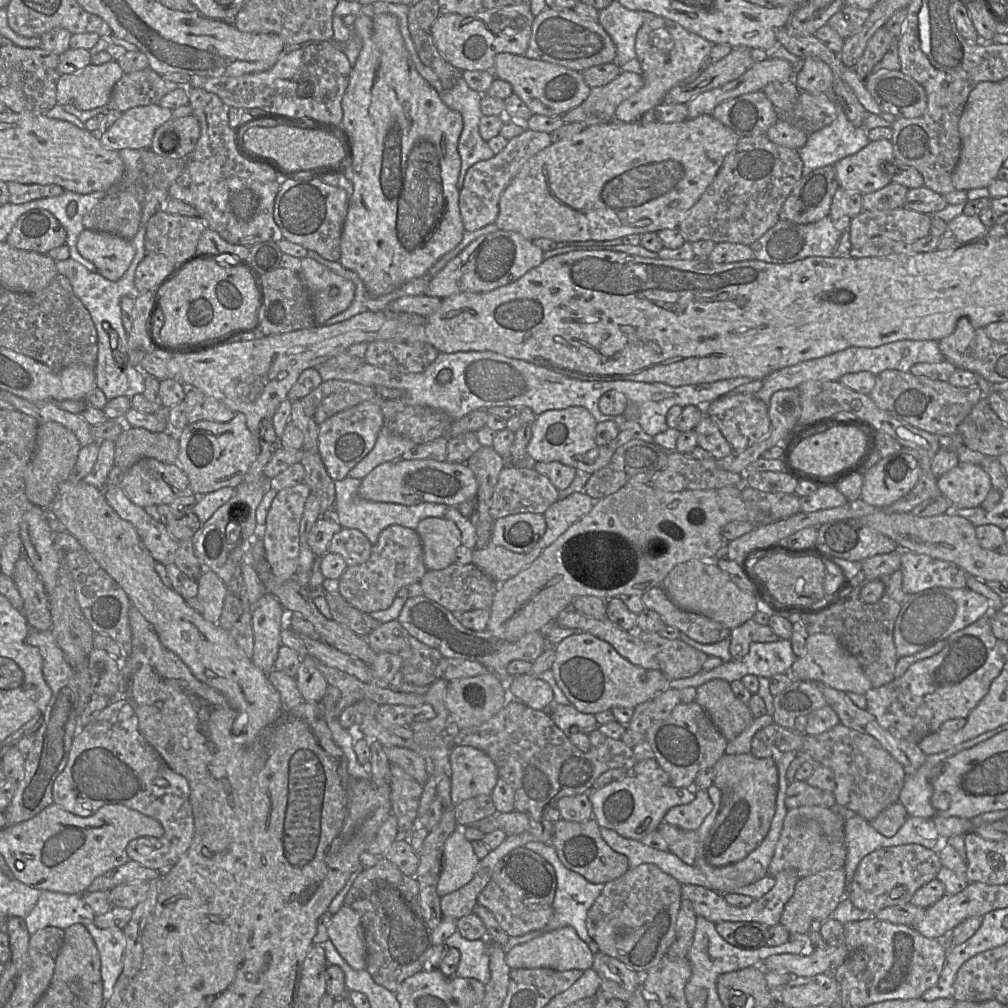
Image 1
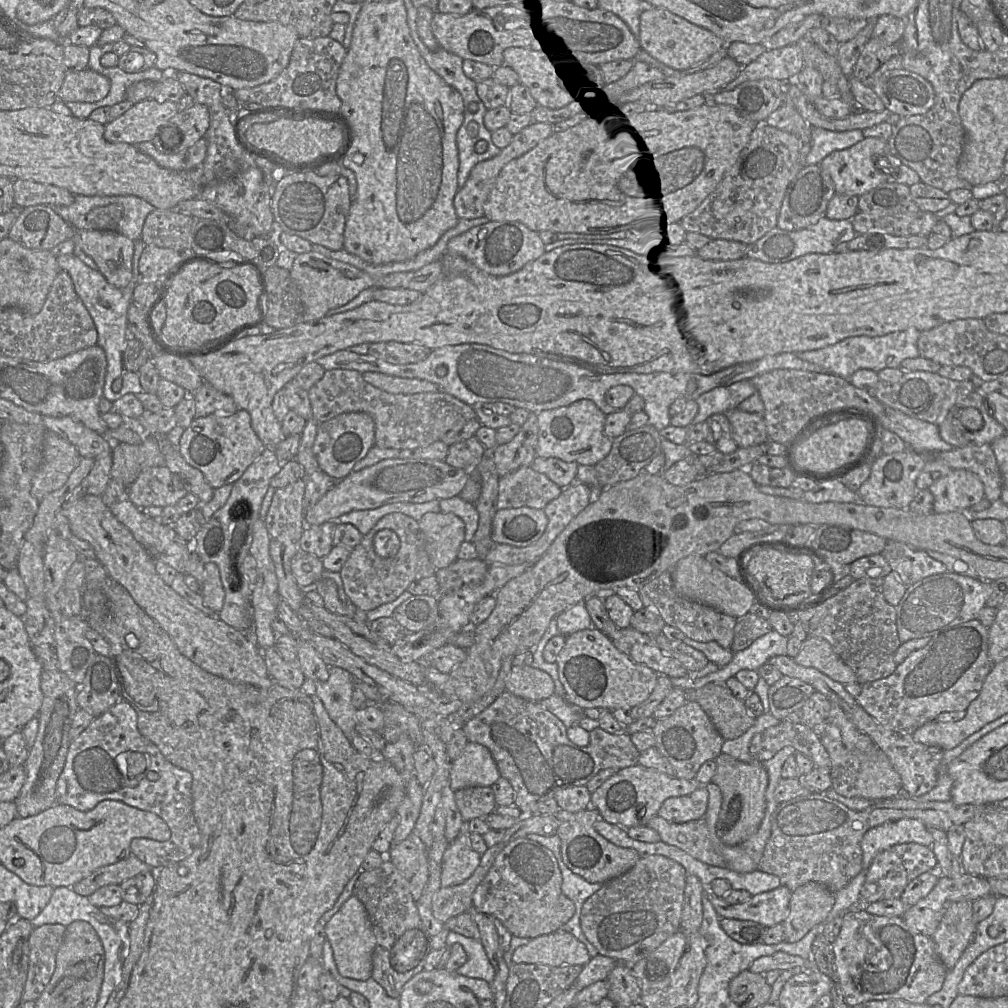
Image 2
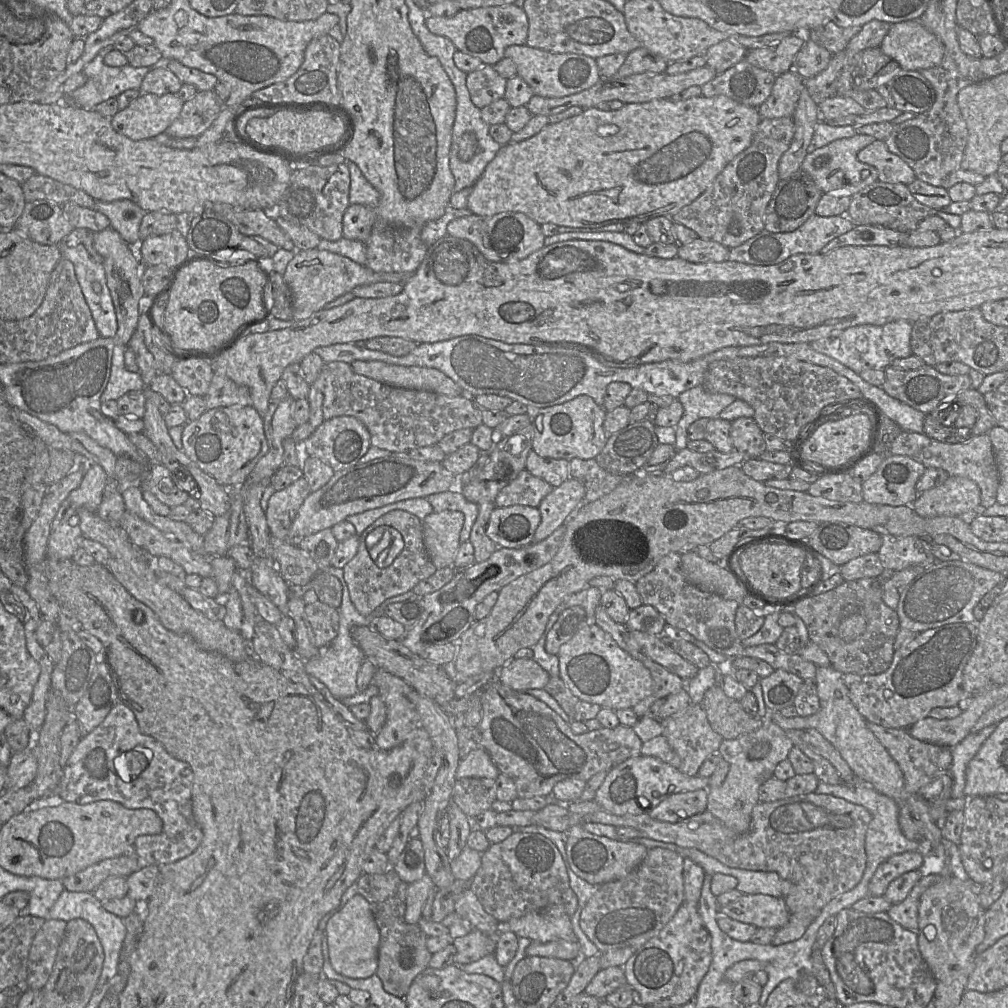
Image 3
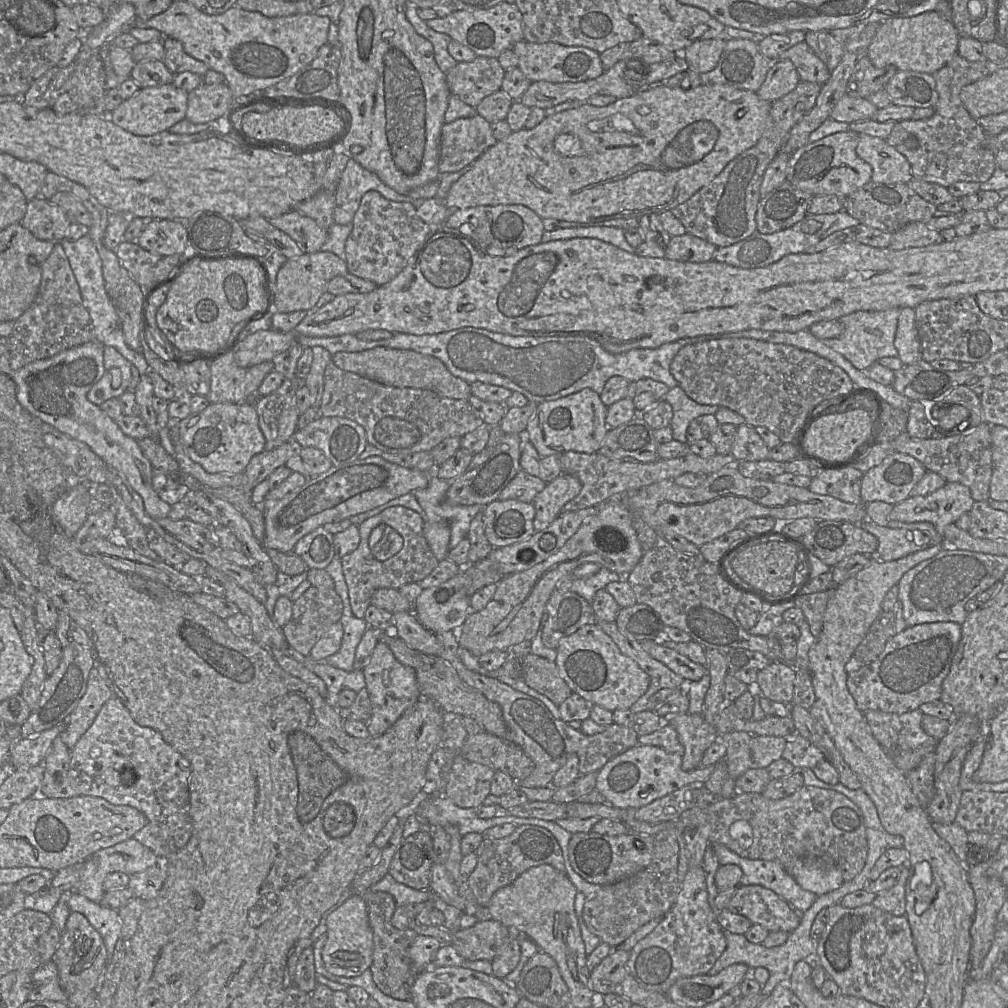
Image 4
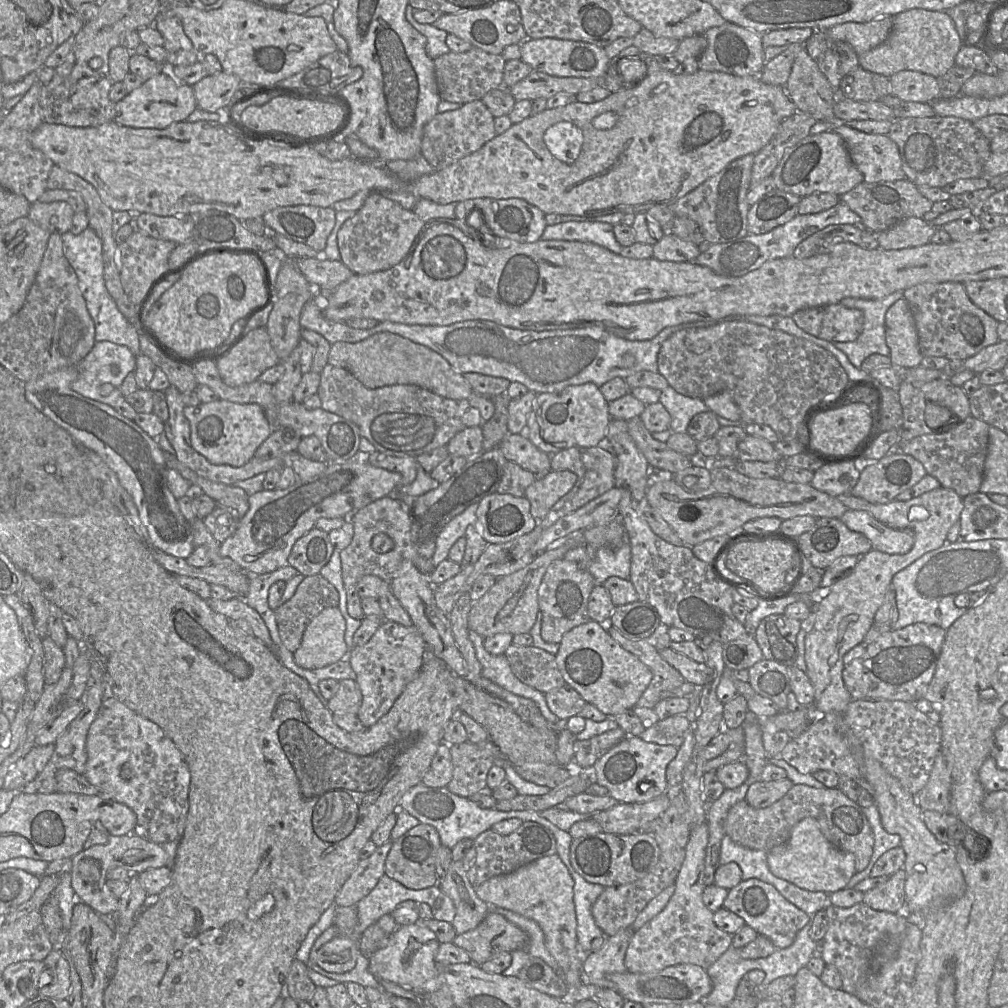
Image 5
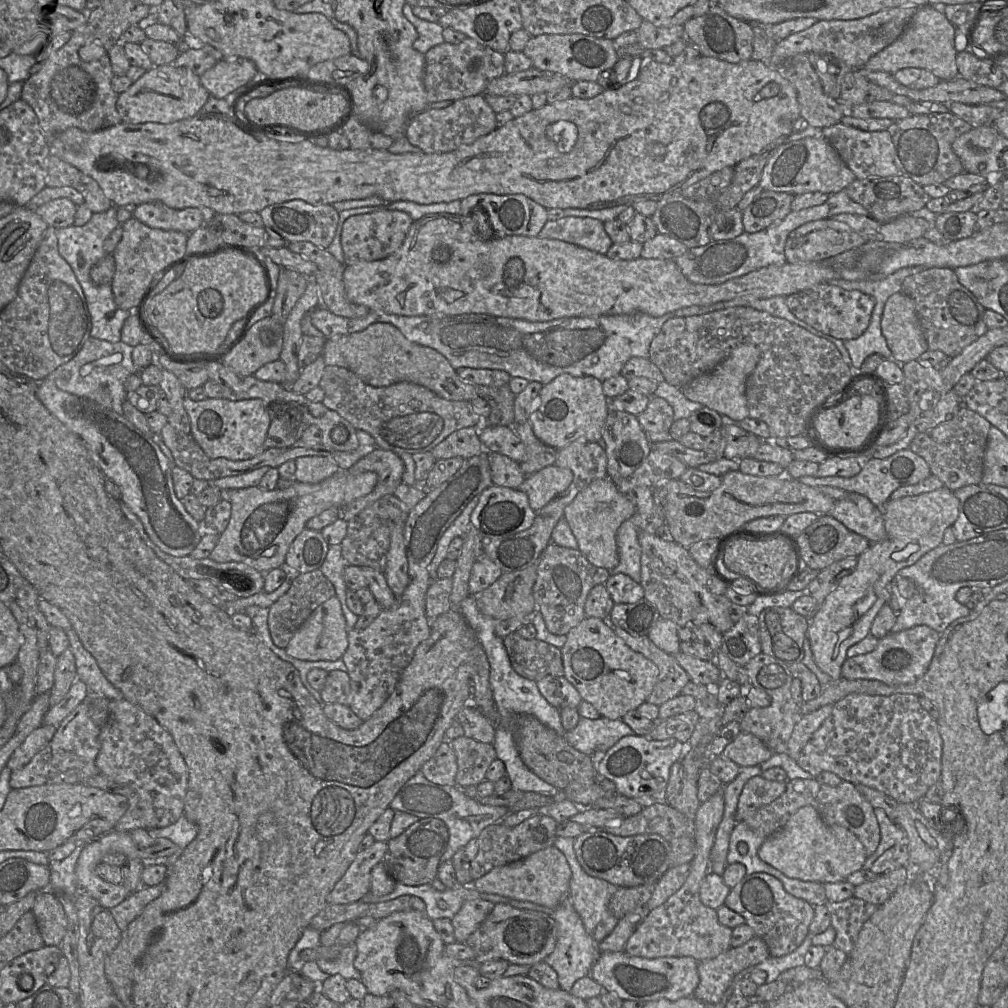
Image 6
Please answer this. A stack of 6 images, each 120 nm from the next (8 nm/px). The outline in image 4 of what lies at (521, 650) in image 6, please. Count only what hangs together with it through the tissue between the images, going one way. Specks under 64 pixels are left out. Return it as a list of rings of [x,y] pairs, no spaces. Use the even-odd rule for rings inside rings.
[[[529,653],[520,658],[521,677],[537,692],[547,696],[559,706],[573,692],[561,678],[555,662]]]

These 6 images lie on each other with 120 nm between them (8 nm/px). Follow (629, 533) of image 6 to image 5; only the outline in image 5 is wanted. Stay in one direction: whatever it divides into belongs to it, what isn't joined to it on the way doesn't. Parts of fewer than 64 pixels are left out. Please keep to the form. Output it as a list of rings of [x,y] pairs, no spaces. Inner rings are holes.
[[[627,534],[627,541],[620,547],[617,549],[599,548],[594,559],[583,566],[592,575],[595,585],[603,585],[611,576],[630,580],[631,558],[631,547]]]

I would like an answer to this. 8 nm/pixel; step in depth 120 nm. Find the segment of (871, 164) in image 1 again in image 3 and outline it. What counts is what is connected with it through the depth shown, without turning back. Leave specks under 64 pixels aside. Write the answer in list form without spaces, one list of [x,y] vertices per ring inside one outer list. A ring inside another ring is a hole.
[[[855,134],[850,138],[842,138],[808,152],[802,162],[801,170],[808,173],[815,184],[826,194],[845,194],[853,196],[865,187],[878,181],[877,169],[858,160],[858,152],[873,143],[876,139],[870,135]]]

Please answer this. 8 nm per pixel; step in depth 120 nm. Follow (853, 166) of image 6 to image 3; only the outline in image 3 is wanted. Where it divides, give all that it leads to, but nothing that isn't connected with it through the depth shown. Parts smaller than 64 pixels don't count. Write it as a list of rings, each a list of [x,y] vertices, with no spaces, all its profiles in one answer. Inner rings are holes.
[[[876,139],[861,149],[857,158],[877,169],[878,181],[909,185],[916,179],[913,169],[899,156],[891,153],[882,140]]]

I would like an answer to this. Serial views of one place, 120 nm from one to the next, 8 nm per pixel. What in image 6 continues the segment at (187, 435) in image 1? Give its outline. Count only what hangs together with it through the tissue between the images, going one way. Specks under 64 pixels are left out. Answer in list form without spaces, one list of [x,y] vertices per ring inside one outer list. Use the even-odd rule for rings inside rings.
[[[186,396],[183,405],[190,419],[192,436],[209,458],[248,460],[265,450],[264,442],[272,419],[270,406],[261,399],[193,401]]]

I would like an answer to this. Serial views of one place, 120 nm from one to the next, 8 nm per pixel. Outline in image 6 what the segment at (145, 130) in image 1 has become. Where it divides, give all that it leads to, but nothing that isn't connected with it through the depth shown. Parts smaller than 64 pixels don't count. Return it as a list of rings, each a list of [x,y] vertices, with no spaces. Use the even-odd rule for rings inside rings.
[[[174,64],[153,66],[124,92],[118,95],[116,109],[124,123],[154,122],[169,124],[193,117],[210,98],[200,76],[186,67]]]

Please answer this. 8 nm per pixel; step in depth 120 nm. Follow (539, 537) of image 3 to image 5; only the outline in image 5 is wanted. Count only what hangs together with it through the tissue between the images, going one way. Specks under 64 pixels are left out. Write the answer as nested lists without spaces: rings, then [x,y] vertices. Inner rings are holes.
[[[551,470],[538,476],[525,491],[531,505],[531,515],[536,520],[543,519],[553,505],[574,487],[576,481],[577,475],[569,470]]]

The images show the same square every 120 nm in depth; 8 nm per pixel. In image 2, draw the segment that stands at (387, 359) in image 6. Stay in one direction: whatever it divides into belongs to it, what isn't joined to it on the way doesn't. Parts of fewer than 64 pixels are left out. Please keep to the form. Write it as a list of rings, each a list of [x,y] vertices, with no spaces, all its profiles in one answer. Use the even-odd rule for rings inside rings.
[[[364,372],[362,377],[372,386],[391,394],[416,394],[439,391],[436,384],[417,378],[402,378],[380,372]]]

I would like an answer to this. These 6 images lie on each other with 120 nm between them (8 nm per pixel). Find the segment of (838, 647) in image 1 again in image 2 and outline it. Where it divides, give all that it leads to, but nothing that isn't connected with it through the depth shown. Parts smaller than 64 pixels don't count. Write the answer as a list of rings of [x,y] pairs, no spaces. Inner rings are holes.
[[[808,636],[794,661],[804,667],[812,667],[832,680],[843,685],[857,683],[853,670],[834,652],[832,646],[824,639]]]

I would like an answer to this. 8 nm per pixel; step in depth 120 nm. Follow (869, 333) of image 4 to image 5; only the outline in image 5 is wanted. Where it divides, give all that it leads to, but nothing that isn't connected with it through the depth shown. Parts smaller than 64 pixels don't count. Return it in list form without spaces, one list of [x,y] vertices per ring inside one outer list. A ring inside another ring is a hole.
[[[899,290],[881,299],[845,298],[840,302],[864,313],[863,330],[858,338],[850,342],[834,343],[855,367],[860,368],[863,361],[872,354],[890,357],[890,348],[885,338],[885,315],[893,303],[904,297],[903,293]]]

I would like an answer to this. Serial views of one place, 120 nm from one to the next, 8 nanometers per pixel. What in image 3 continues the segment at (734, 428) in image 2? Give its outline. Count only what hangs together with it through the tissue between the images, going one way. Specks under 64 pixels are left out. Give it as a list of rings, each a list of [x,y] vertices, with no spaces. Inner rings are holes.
[[[740,417],[731,421],[731,442],[747,458],[759,458],[766,451],[764,433],[754,418]]]

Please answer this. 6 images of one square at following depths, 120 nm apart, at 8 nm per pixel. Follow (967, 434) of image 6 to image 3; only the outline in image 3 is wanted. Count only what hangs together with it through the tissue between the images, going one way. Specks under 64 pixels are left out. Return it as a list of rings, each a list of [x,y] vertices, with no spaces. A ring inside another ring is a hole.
[[[901,431],[891,443],[889,454],[905,455],[922,463],[925,468],[942,469],[949,476],[965,477],[974,481],[980,490],[981,509],[988,508],[997,502],[999,472],[988,434],[974,436],[966,442],[951,444],[929,438],[924,433]]]

